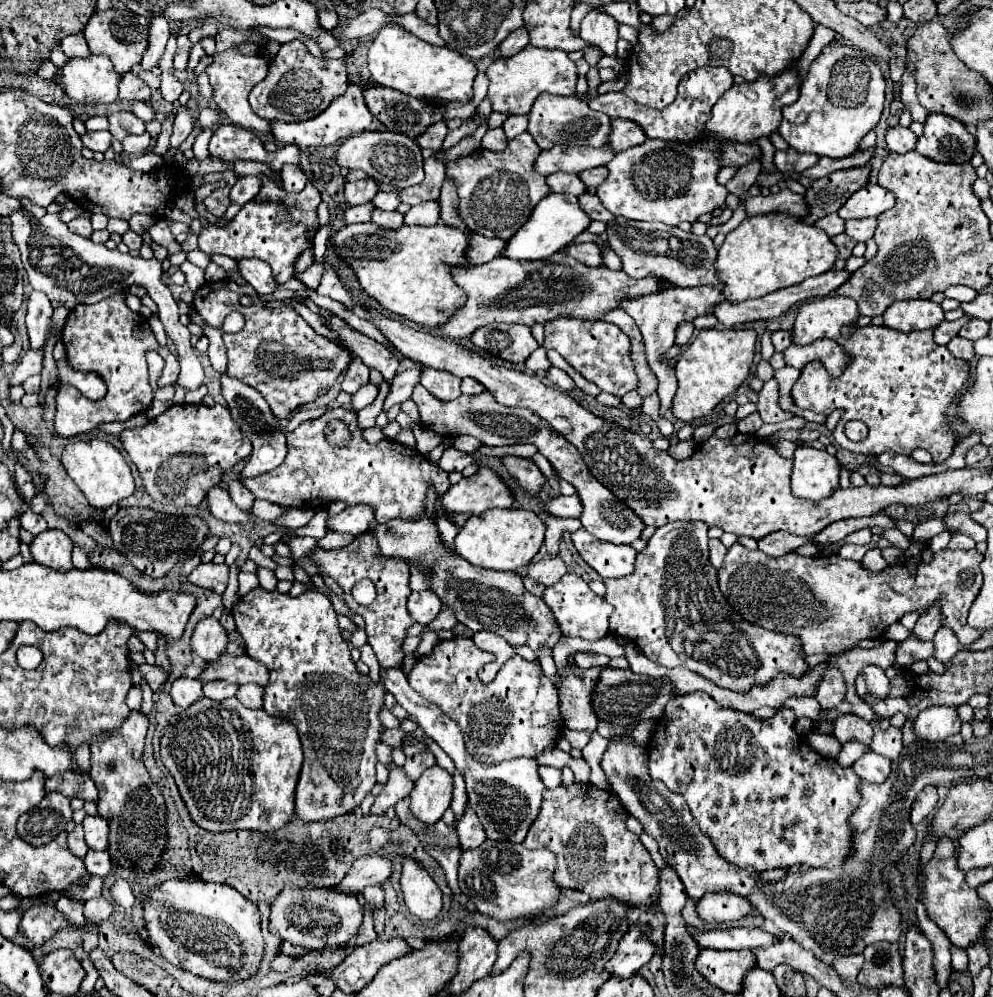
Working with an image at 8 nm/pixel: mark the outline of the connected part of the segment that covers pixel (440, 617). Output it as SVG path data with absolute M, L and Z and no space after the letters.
M443 605L440 613L433 620L433 622L426 625L424 632L420 636L422 637L423 634L428 631L434 631L438 633L440 630L443 629L451 630L457 622L458 621L453 611L449 607Z

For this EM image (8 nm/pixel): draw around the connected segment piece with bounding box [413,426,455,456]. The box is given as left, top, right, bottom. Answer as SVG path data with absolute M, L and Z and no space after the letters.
M415 426L413 434L416 439L416 450L425 456L438 445L444 444L451 447L455 442L455 438L433 434L433 430L424 426Z

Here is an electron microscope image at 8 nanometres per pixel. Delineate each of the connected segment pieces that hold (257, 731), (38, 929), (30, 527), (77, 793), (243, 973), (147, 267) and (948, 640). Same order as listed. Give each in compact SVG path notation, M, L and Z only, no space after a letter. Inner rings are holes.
M203 698L183 710L177 720L163 730L159 756L175 778L191 820L209 832L275 832L295 814L295 786L303 764L303 750L297 728L289 720L269 716L265 710L245 708L237 698L227 698L225 702Z
M49 904L49 906L35 906L25 910L23 924L19 924L19 930L23 930L23 936L29 938L35 946L41 946L59 928L65 928L65 926L67 922L63 920L63 914L55 912L53 904Z
M27 508L27 510L23 512L23 516L19 518L19 522L21 522L21 528L25 528L27 532L31 532L33 536L47 530L45 518L43 518L41 514L35 514L31 508Z
M59 774L45 780L45 792L61 792L67 798L97 802L97 786L87 774Z
M197 878L167 880L149 890L147 900L143 902L143 920L149 942L161 952L161 956L171 964L209 980L245 980L257 972L263 958L265 940L259 928L259 910L245 896L225 884L209 884ZM227 938L233 938L233 944L225 944Z
M19 208L9 214L9 220L11 220L13 242L17 244L21 252L21 262L27 272L29 284L35 290L45 292L53 308L63 306L67 310L73 310L77 304L95 304L95 302L101 302L103 298L109 298L109 294L115 294L117 290L129 288L131 284L139 284L147 288L147 294L159 306L159 320L163 322L167 336L175 344L177 358L181 364L179 384L185 390L195 390L203 384L203 368L189 342L191 334L187 326L179 322L177 302L171 296L169 288L161 282L161 274L163 274L161 260L133 258L129 254L121 254L117 248L109 250L105 248L105 244L93 244L89 238L71 234L67 224L61 222L57 214L45 214L39 220L39 218L27 216L25 210Z
M941 626L933 638L935 642L935 658L939 662L947 662L953 654L959 652L959 642L957 642L957 636L953 634L953 630Z

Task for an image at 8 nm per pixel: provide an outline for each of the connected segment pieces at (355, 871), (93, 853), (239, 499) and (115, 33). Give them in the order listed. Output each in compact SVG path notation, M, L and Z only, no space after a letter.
M365 854L361 858L357 858L349 870L349 874L343 878L341 886L337 886L337 890L341 892L363 892L365 886L373 886L373 884L381 884L385 882L393 872L393 862L389 856L383 854Z
M89 850L87 856L83 858L87 870L93 874L93 876L107 876L111 872L111 858L109 858L109 852L97 852L97 850Z
M231 480L229 482L229 494L233 498L233 502L237 502L237 506L251 510L253 506L253 496L249 494L249 490L245 490L245 486L239 480Z
M125 8L97 11L93 14L93 18L87 22L83 34L85 34L85 40L89 44L91 54L105 54L107 58L111 58L115 70L119 74L125 74L135 64L141 62L141 54L147 48L149 30L145 28L145 22L149 22L149 20L141 18L141 16L137 16L137 14L133 14L131 10L125 10Z

